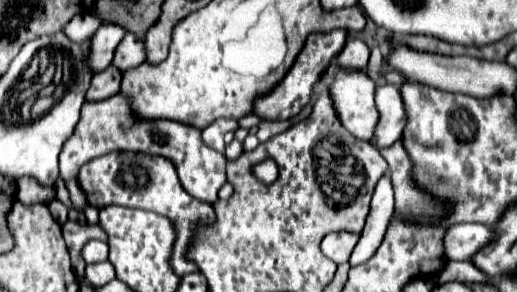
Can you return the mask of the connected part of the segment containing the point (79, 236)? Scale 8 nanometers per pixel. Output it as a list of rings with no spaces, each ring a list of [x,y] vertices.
[[[68,220],[62,226],[62,234],[71,258],[71,264],[76,274],[85,275],[86,264],[81,256],[81,250],[90,238],[98,238],[107,242],[107,235],[99,225],[80,225],[78,222]]]

